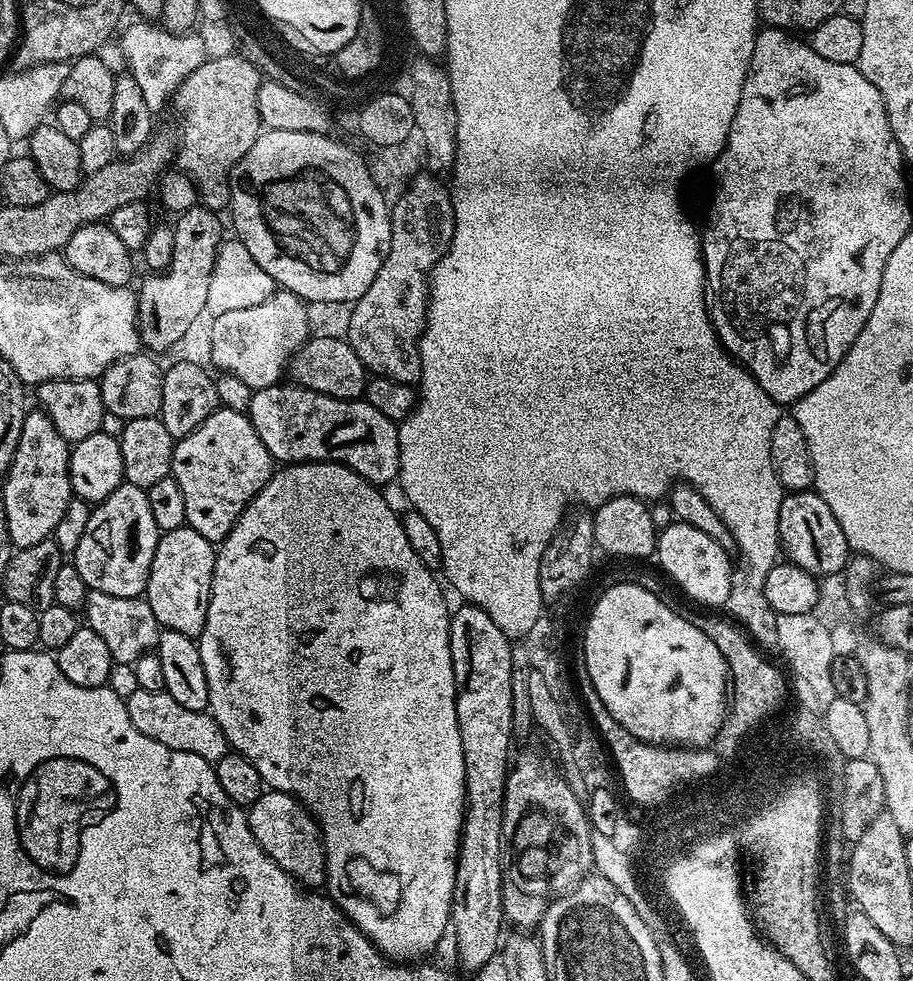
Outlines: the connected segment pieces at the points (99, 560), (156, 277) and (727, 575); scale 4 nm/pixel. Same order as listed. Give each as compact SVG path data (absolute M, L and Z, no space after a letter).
M122 483L91 509L89 522L82 533L74 553L74 563L82 582L89 590L114 594L114 598L144 596L148 587L150 562L161 538L159 526L154 522L147 491L130 483Z
M176 264L176 268L165 268L159 274L148 274L138 287L136 298L141 345L152 354L174 347L191 330L192 323L200 315L205 315L208 307L206 294L209 290L208 268L184 268L184 264Z
M671 522L659 529L656 537L655 559L660 559L660 568L696 604L705 604L708 610L720 610L730 598L734 564L728 561L729 551L707 534L692 525Z

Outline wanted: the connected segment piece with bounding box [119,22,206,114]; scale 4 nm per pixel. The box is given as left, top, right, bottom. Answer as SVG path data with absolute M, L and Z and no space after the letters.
M152 22L132 24L128 29L123 29L119 37L120 44L124 47L124 60L128 63L127 71L138 82L142 95L146 98L146 106L150 106L153 114L160 112L160 107L167 105L176 88L198 66L202 66L206 59L204 53L204 40L193 34L175 34L157 26Z

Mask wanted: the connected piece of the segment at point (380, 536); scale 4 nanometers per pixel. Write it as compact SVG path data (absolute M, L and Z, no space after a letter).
M314 460L307 464L289 464L273 471L270 482L262 486L259 494L242 510L236 525L226 534L226 538L219 541L214 562L214 578L212 579L212 593L206 610L206 626L198 638L202 666L206 670L206 682L210 686L210 702L208 708L212 716L222 726L222 734L226 734L228 747L233 752L239 752L258 770L269 789L277 792L289 792L295 796L320 825L320 835L324 842L324 870L326 873L326 895L335 902L337 908L348 921L356 926L358 931L367 936L385 957L392 962L416 962L424 956L440 940L440 935L450 924L452 915L452 895L454 894L454 878L456 877L456 858L460 855L460 829L464 822L464 759L462 758L462 738L458 730L458 714L456 713L456 671L450 658L450 607L444 601L444 592L440 589L441 581L435 580L433 569L427 568L418 554L414 552L406 530L403 529L401 517L388 505L377 485L371 484L354 470L344 464L335 464L329 460Z

